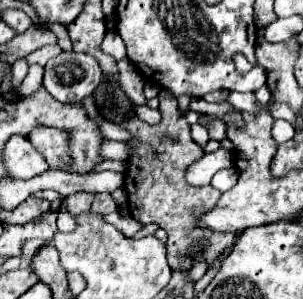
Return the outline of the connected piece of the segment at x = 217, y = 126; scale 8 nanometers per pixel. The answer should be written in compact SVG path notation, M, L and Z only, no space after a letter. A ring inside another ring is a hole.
M201 115L198 122L202 126L206 126L211 140L221 141L226 138L227 125L224 120L208 118L208 116Z

